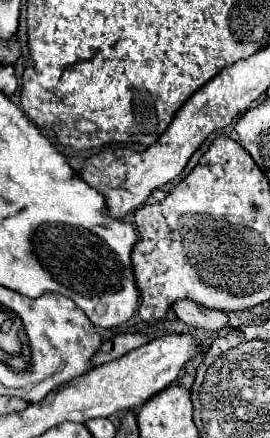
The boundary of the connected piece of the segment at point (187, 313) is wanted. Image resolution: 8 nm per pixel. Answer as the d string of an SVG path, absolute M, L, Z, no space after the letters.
M178 301L172 309L178 315L178 319L188 323L190 327L198 327L198 329L206 329L206 331L220 331L228 325L226 313L200 307L192 301Z

